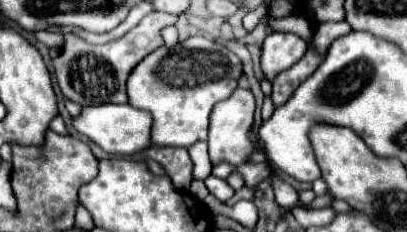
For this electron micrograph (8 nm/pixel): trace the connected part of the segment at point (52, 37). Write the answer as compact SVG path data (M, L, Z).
M43 30L35 33L36 38L46 45L49 49L60 48L63 44L63 36L54 32Z

